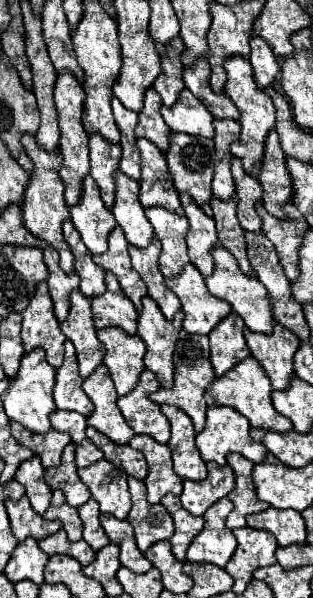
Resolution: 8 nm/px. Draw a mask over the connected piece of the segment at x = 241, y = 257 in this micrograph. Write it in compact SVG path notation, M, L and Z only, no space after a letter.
M212 195L212 211L214 211L214 221L216 221L216 231L218 231L218 241L222 247L226 247L238 261L238 267L246 275L254 275L250 261L246 257L246 245L244 245L244 229L238 223L236 217L236 203L232 199L222 201Z

